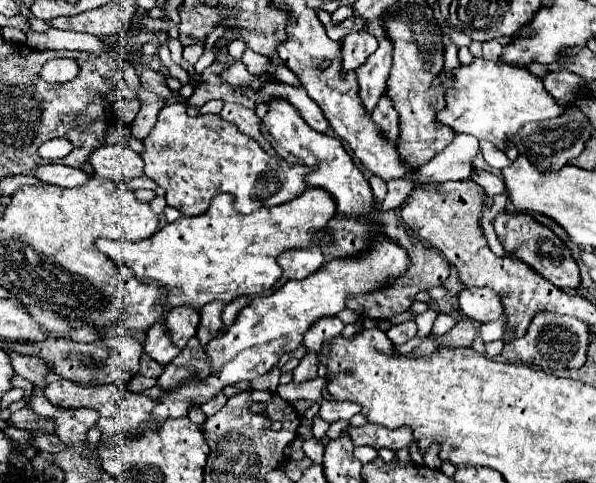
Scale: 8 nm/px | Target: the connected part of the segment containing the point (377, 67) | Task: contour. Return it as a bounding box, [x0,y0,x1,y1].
[356,18,392,112]

